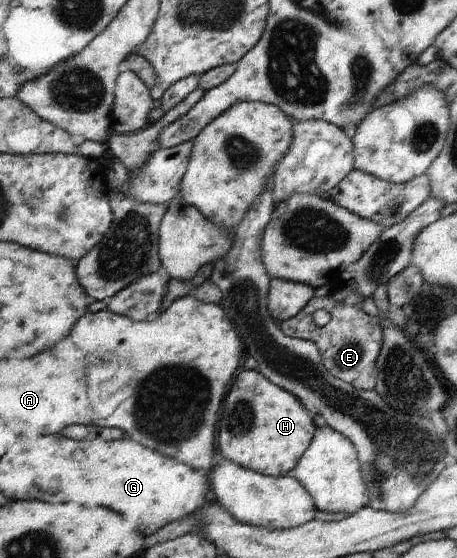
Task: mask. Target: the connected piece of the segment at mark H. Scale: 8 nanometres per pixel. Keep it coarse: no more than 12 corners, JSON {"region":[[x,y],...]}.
{"region":[[257,370],[232,383],[216,452],[286,476],[312,415]]}

